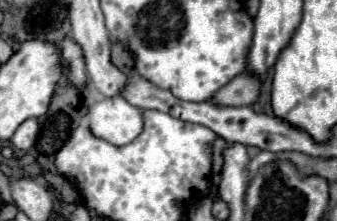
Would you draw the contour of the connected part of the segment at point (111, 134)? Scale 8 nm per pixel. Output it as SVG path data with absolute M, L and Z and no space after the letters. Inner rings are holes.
M109 97L89 107L91 131L113 145L127 145L143 131L143 113L123 97Z

